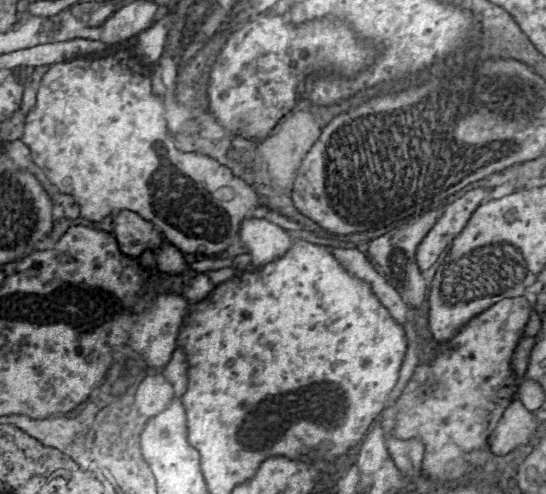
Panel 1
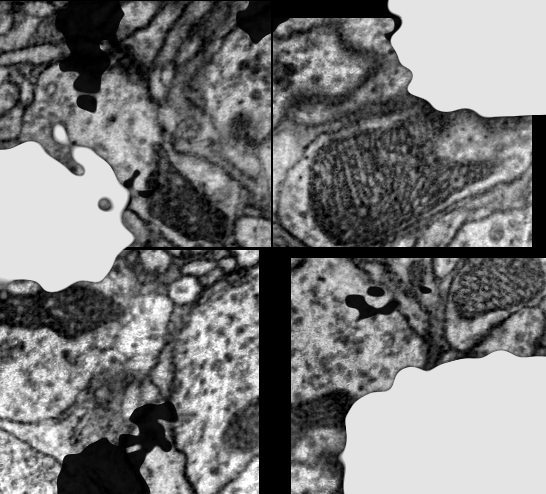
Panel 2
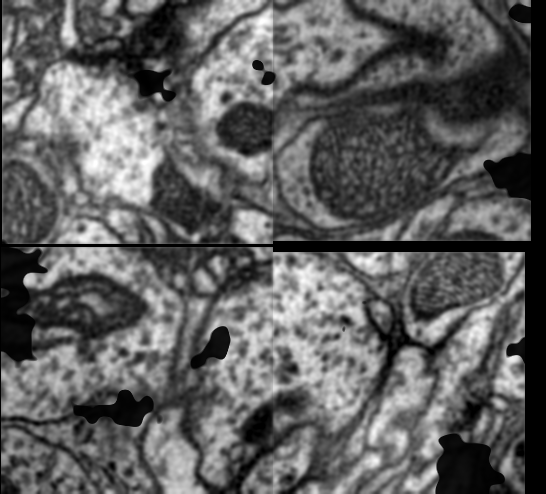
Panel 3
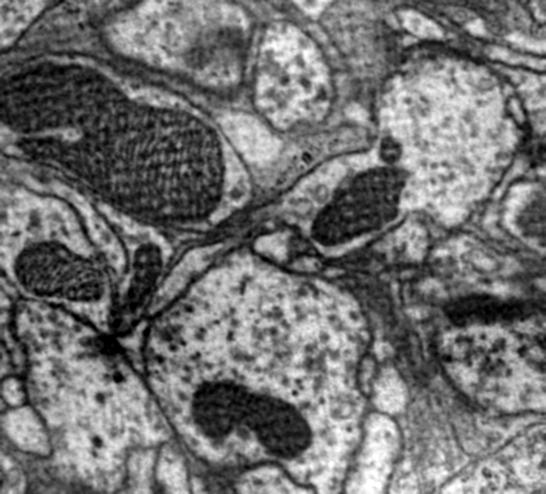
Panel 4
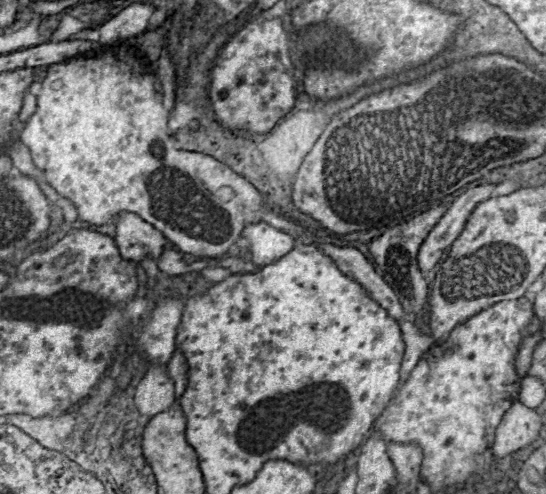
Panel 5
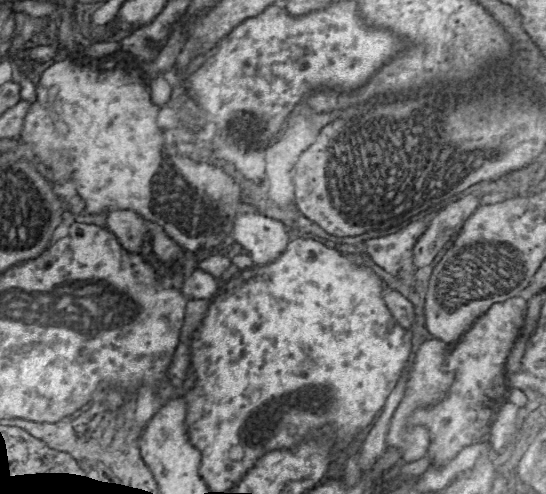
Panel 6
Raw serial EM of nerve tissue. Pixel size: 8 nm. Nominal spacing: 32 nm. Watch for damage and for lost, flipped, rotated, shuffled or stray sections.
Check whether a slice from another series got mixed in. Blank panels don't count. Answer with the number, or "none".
none

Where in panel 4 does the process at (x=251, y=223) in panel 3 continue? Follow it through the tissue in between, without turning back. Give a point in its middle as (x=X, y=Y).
(x=276, y=246)

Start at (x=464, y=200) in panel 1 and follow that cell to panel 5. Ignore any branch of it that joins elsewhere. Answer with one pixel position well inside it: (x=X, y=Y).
(x=449, y=227)

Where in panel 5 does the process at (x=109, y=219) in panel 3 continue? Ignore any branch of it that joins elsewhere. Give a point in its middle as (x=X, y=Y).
(x=136, y=237)

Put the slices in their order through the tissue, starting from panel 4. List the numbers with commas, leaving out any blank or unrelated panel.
4, 5, 1, 2, 6, 3

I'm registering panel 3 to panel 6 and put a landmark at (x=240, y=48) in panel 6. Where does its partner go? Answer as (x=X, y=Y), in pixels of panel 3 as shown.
(x=241, y=45)

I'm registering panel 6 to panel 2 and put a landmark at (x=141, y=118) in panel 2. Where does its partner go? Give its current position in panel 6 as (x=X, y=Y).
(x=143, y=118)

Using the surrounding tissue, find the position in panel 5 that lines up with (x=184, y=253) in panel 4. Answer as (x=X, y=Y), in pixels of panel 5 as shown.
(x=361, y=253)

